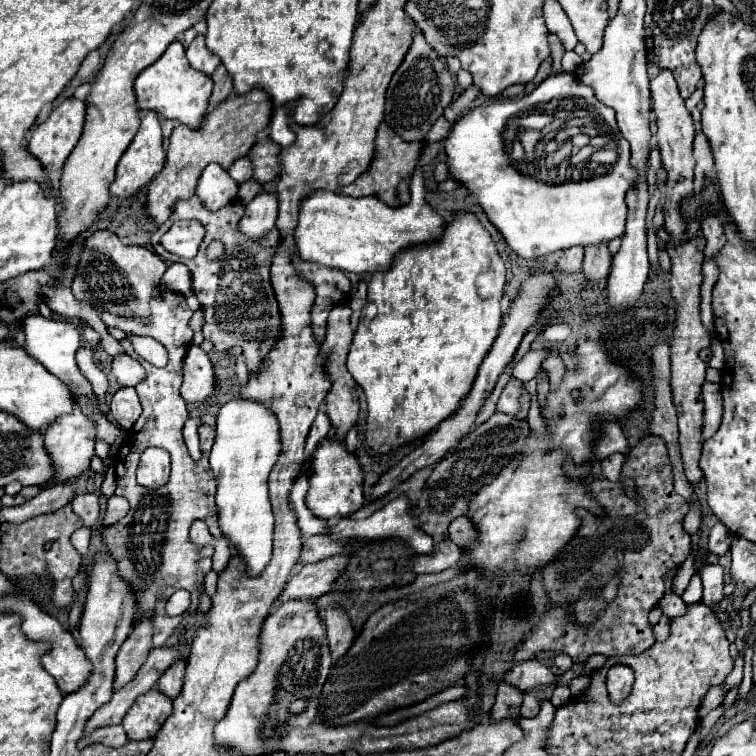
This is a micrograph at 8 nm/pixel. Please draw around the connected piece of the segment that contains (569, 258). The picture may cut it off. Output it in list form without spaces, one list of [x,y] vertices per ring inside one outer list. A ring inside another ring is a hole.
[[[570,247],[562,253],[562,257],[558,261],[558,271],[566,271],[566,273],[580,271],[582,259],[584,259],[584,249],[582,247]]]

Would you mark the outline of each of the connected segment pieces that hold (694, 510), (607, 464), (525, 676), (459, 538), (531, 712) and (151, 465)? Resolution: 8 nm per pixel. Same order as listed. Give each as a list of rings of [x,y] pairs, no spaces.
[[[694,501],[694,503],[690,503],[690,511],[688,511],[686,519],[684,519],[686,533],[694,535],[698,531],[698,527],[700,527],[700,521],[702,521],[700,519],[700,505],[698,505],[698,501]]]
[[[614,453],[610,457],[606,457],[600,465],[600,471],[606,479],[610,481],[620,481],[620,469],[622,469],[622,463],[624,463],[624,455],[622,453]]]
[[[524,661],[514,665],[512,671],[504,675],[504,681],[516,685],[518,691],[528,691],[536,685],[556,685],[558,677],[538,661]]]
[[[456,517],[450,521],[448,527],[448,537],[458,545],[464,547],[468,545],[468,541],[472,541],[476,537],[476,529],[472,527],[472,523],[466,517]]]
[[[524,695],[524,703],[522,703],[522,717],[534,717],[534,715],[538,715],[538,711],[540,711],[540,705],[538,705],[540,701],[536,699],[536,697],[532,697],[532,695]]]
[[[148,447],[140,457],[138,483],[142,487],[158,489],[168,483],[168,475],[170,475],[170,453],[166,449]]]

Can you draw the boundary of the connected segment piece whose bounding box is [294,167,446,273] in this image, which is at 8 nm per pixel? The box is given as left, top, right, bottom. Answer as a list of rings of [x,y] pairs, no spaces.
[[[416,167],[412,199],[400,207],[390,207],[376,197],[354,199],[340,193],[316,191],[312,197],[302,201],[294,237],[302,261],[336,267],[346,273],[374,273],[388,271],[400,251],[440,239],[440,235],[444,235],[444,225],[444,217],[434,213],[424,201],[422,169]]]

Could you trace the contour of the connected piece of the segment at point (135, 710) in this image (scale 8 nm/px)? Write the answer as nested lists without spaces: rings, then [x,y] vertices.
[[[152,689],[136,699],[136,703],[126,713],[122,727],[126,729],[126,735],[130,741],[142,741],[152,739],[162,723],[172,713],[172,701],[162,695],[160,691]]]

